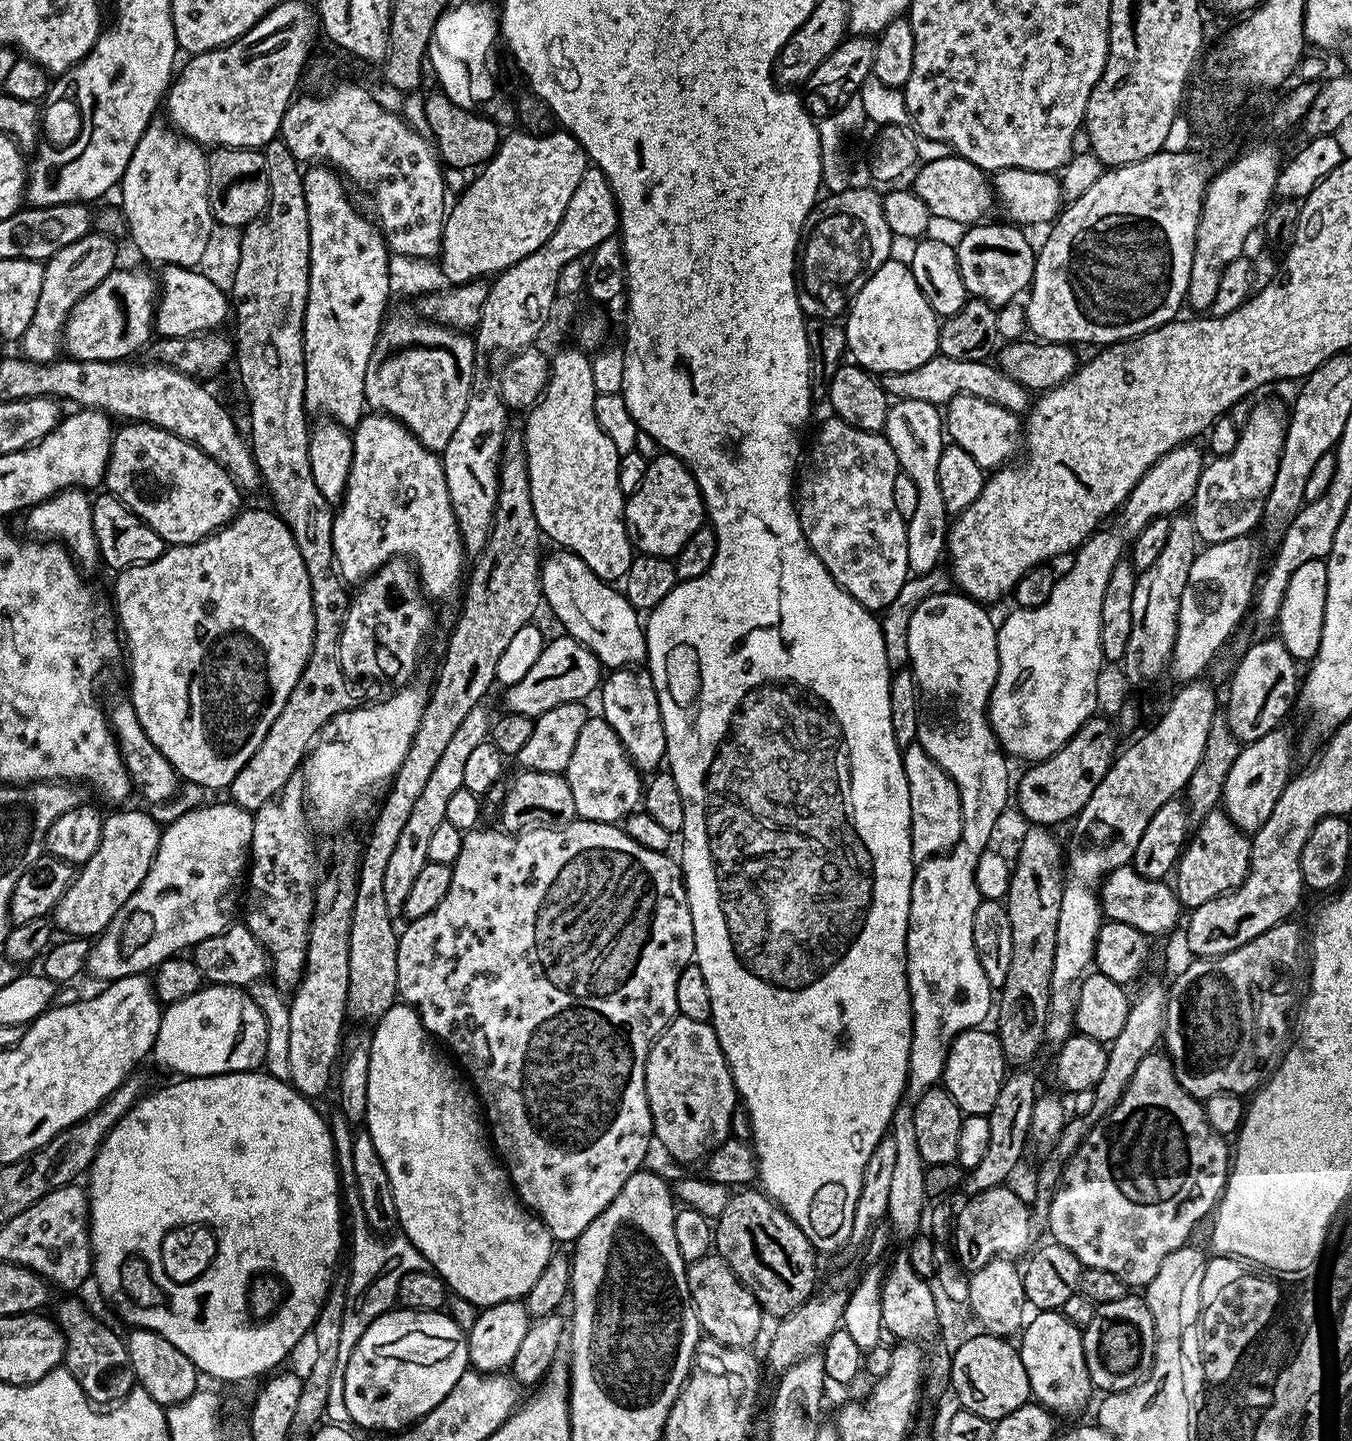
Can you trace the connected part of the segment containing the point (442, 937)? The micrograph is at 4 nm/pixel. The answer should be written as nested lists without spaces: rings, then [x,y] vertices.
[[[577,818],[572,823],[563,826],[530,828],[519,833],[517,836],[503,830],[497,830],[497,832],[480,831],[473,830],[464,833],[462,850],[458,850],[458,858],[451,865],[452,877],[450,878],[450,888],[446,890],[446,895],[442,897],[442,902],[438,902],[438,906],[434,910],[430,910],[430,914],[426,914],[417,920],[407,921],[406,927],[408,929],[405,932],[403,929],[399,933],[398,990],[396,991],[396,995],[403,1003],[409,1004],[416,1011],[428,1035],[439,1041],[458,1061],[463,1075],[470,1081],[483,1111],[486,1113],[486,1124],[490,1129],[491,1143],[494,1145],[495,1151],[498,1153],[499,1159],[507,1171],[508,1178],[516,1190],[516,1195],[524,1203],[525,1208],[535,1212],[539,1216],[540,1221],[548,1227],[548,1233],[551,1234],[553,1241],[568,1240],[568,1242],[574,1242],[583,1234],[586,1226],[590,1226],[590,1222],[594,1222],[594,1218],[598,1218],[598,1214],[602,1214],[602,1210],[606,1210],[606,1206],[610,1206],[610,1202],[614,1202],[618,1190],[622,1190],[622,1186],[626,1186],[626,1182],[630,1177],[635,1172],[641,1171],[643,1164],[640,1163],[648,1156],[648,1143],[651,1145],[654,1140],[652,1135],[652,1115],[650,1114],[650,1106],[646,1098],[646,1086],[644,1085],[644,1079],[646,1078],[646,1058],[650,1054],[654,1041],[663,1034],[666,1026],[678,1014],[676,1010],[678,974],[682,974],[684,967],[693,963],[696,954],[694,926],[692,925],[692,915],[690,914],[690,906],[688,905],[688,891],[684,888],[682,869],[673,857],[671,860],[671,855],[655,852],[654,850],[646,850],[646,846],[642,846],[638,842],[631,840],[624,832],[623,827],[616,824],[599,824],[593,820],[581,820]]]

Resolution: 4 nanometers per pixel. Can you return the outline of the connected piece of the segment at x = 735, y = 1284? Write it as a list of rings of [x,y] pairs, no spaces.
[[[709,1254],[689,1263],[687,1288],[701,1331],[711,1340],[729,1348],[748,1348],[760,1334],[764,1311],[752,1294],[740,1282],[720,1256]]]

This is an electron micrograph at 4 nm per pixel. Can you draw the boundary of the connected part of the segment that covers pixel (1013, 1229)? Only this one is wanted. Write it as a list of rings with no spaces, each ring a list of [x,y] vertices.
[[[1001,1186],[980,1192],[977,1196],[965,1199],[966,1202],[961,1206],[960,1212],[958,1208],[955,1213],[954,1256],[960,1267],[969,1273],[977,1272],[995,1256],[1016,1258],[1019,1252],[1029,1251],[1028,1243],[1032,1240],[1034,1216],[1026,1200],[1010,1189],[1011,1187]]]

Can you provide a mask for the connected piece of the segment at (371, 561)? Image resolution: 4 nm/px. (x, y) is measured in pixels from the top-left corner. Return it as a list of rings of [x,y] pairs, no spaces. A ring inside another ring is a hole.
[[[383,414],[365,415],[351,433],[351,438],[350,478],[344,499],[332,517],[334,558],[340,577],[349,585],[356,586],[374,575],[387,560],[407,558],[420,577],[425,596],[436,601],[448,600],[456,591],[457,595],[466,572],[466,553],[450,494],[446,490],[446,474],[441,457],[422,446],[422,442],[418,442],[418,438],[414,438],[414,434],[410,434],[394,417]]]

